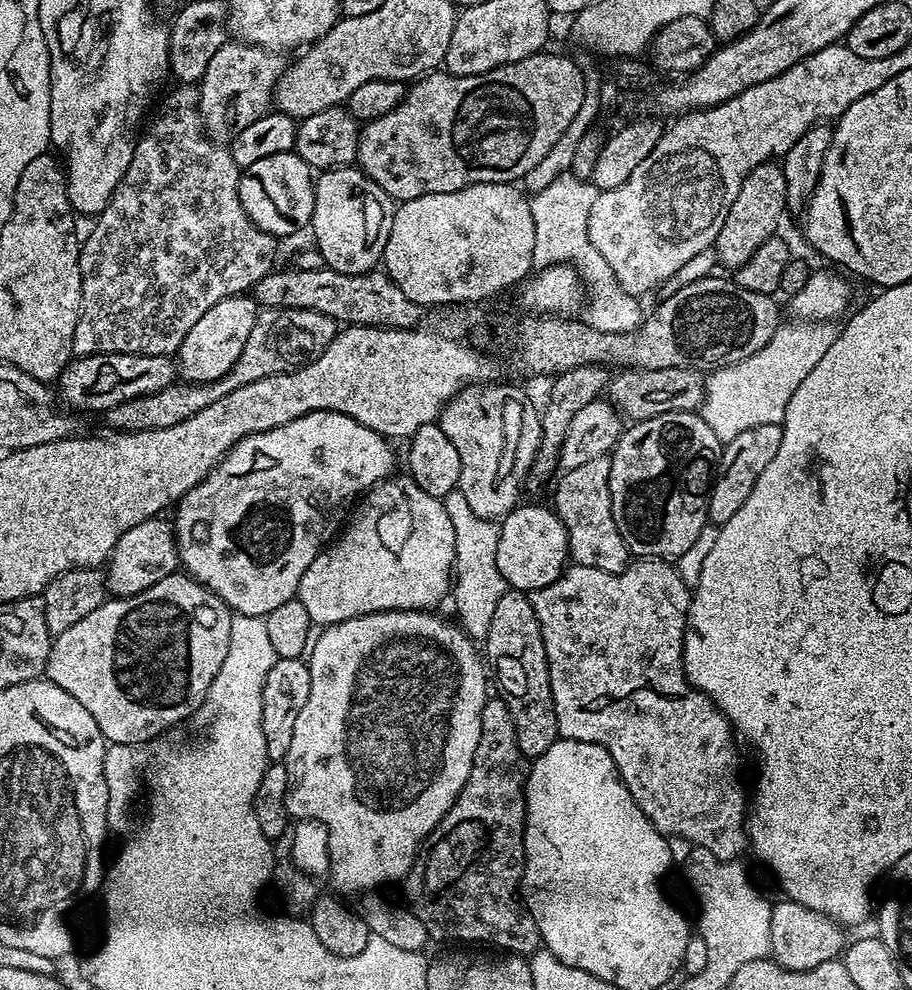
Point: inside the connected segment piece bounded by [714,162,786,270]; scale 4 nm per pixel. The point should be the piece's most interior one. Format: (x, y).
(753, 219)

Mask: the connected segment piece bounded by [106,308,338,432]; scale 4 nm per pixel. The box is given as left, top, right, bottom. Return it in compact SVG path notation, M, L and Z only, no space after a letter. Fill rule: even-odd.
M266 308L257 315L254 330L250 330L250 338L246 338L246 346L242 346L242 354L238 354L238 362L222 374L222 378L214 378L214 382L190 384L174 382L168 388L158 390L149 396L134 398L130 402L118 402L106 413L109 429L116 432L141 432L142 430L162 430L166 426L178 426L178 422L186 422L186 418L194 418L198 410L206 410L218 398L226 398L241 386L250 386L250 382L258 382L262 378L281 376L283 372L294 372L313 361L322 350L336 337L337 321L326 314L318 314L314 310L298 310L297 308Z

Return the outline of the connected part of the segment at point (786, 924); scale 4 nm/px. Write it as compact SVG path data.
M787 898L777 899L772 907L770 918L771 959L791 972L814 970L814 966L822 966L822 962L837 959L846 947L844 940L845 925L832 917L812 910L810 906L802 906Z

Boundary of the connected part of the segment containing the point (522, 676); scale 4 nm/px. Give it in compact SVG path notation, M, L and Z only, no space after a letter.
M509 590L502 594L502 598L498 598L488 636L482 641L482 652L494 677L495 687L496 684L500 687L499 695L510 710L510 718L514 718L514 730L522 754L529 758L541 756L550 750L550 746L560 736L560 731L550 694L546 646L542 642L542 630L538 626L529 593Z

